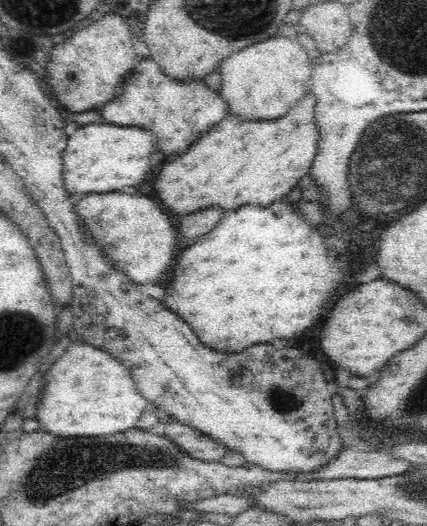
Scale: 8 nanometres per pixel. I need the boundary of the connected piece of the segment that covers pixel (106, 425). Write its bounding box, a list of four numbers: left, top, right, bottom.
[38,344,149,436]

